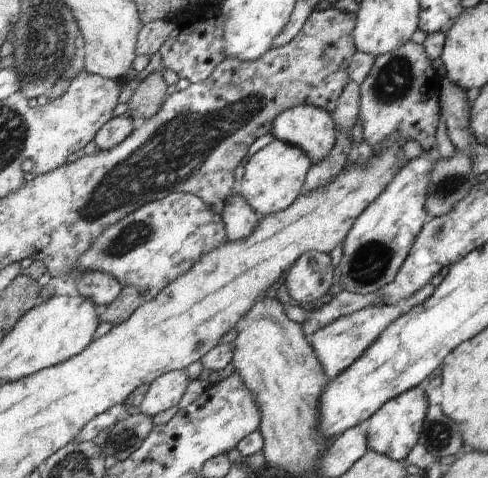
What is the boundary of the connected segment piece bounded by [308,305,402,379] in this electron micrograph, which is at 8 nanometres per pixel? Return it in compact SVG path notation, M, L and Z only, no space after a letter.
M371 305L361 308L352 314L345 314L333 322L329 322L323 328L317 328L309 336L309 344L323 370L323 374L328 379L333 379L337 374L340 374L353 364L369 344L373 344L373 340L377 338L377 334L381 334L395 318L399 318L402 312L393 305Z

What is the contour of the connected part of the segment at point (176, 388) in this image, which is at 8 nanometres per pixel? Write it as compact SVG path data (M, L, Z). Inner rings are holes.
M185 369L163 374L151 384L149 393L139 408L140 411L153 417L173 406L177 407L191 381Z

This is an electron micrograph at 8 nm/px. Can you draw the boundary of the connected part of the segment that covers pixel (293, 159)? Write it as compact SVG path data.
M271 140L267 146L257 150L245 162L245 173L238 181L237 193L253 211L263 216L277 214L277 212L285 210L299 196L304 177L311 166L311 160L303 154L301 149L291 146L287 142Z

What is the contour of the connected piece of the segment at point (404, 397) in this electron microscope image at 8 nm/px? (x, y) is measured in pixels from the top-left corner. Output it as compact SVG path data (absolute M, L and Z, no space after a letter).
M418 387L411 388L385 402L371 418L365 421L366 430L363 434L366 438L367 448L373 450L376 454L401 462L419 440L426 411L427 400Z

